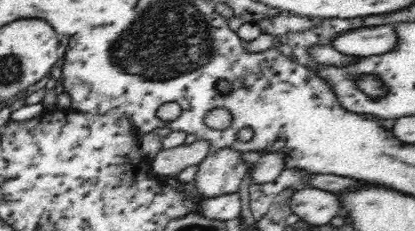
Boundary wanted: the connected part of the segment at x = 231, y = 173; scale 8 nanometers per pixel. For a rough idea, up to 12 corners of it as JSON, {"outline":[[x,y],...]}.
{"outline":[[241,153],[205,156],[193,177],[200,199],[239,191]]}

